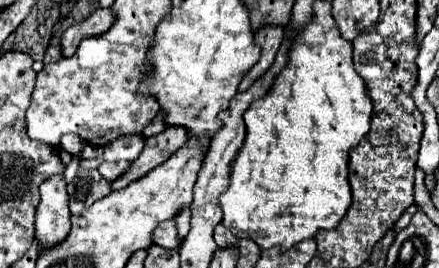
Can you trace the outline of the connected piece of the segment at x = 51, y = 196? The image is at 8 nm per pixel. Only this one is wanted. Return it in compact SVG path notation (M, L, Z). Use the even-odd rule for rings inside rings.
M64 173L52 175L40 185L40 205L36 209L36 239L38 247L60 243L70 231L70 209L66 195Z

